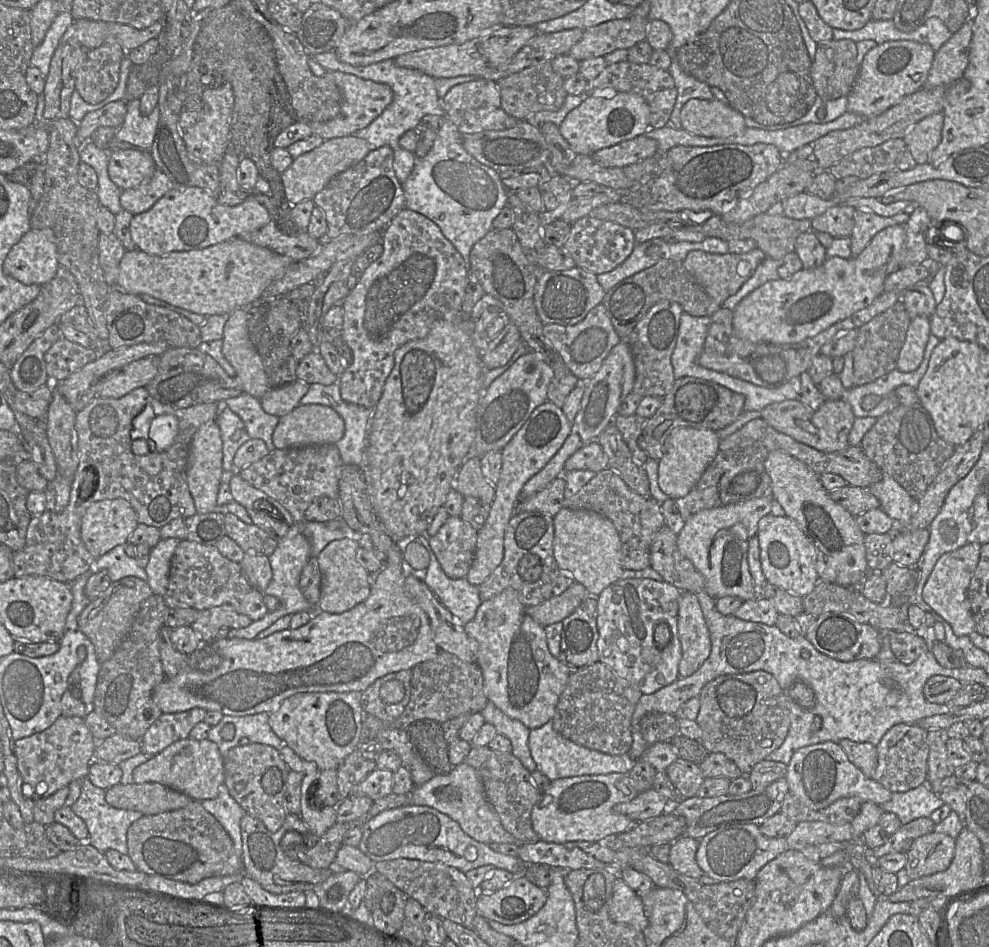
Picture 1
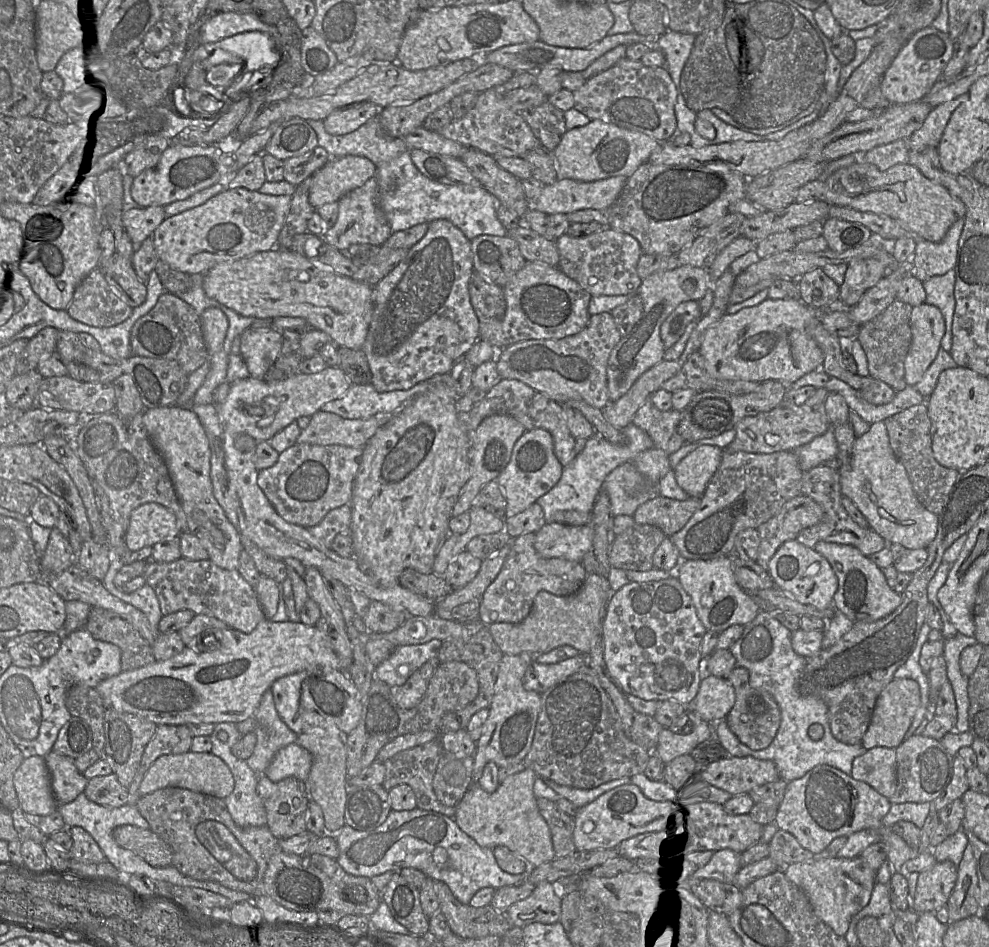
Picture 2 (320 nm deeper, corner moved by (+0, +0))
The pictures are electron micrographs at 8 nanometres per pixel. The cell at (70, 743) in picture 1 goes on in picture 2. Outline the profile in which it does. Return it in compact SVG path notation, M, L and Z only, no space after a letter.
M51 750L44 761L49 770L52 793L59 805L72 802L84 793L88 779L78 771L74 759Z

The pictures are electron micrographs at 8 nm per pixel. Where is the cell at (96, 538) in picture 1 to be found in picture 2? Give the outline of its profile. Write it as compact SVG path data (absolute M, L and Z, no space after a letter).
M146 503L131 513L124 540L128 549L136 552L180 534L176 516L171 510L157 503Z

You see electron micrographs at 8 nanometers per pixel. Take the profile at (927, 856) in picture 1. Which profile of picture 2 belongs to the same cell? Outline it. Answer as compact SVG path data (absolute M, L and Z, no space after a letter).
M951 861L936 862L918 875L913 909L921 914L946 906L957 880L957 866Z

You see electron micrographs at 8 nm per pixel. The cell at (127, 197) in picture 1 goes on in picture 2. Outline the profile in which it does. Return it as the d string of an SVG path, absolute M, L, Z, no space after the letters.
M149 206L125 209L123 224L134 245L150 237L166 218L164 207Z

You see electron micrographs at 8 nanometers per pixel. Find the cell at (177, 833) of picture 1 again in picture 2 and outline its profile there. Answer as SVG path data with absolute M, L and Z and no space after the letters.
M121 825L113 830L113 838L119 846L134 852L153 867L172 863L170 847L151 829Z

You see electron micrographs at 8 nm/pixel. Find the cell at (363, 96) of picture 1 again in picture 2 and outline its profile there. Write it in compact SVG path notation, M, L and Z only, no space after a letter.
M360 102L330 113L324 120L325 130L335 136L357 130L369 119L377 116L380 108L373 102Z

